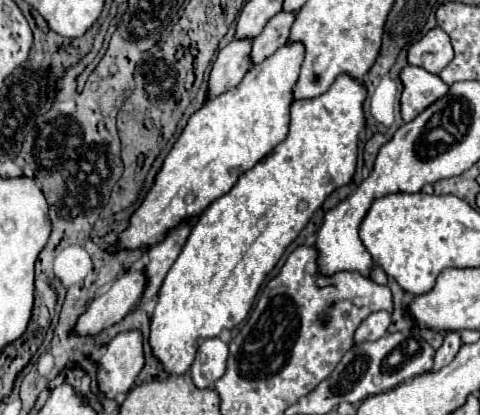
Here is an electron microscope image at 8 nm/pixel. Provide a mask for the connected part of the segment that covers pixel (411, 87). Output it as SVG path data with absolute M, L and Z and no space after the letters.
M406 66L400 70L402 94L400 94L400 114L404 122L416 118L424 108L442 98L448 92L448 84L440 76L426 72L424 68Z

